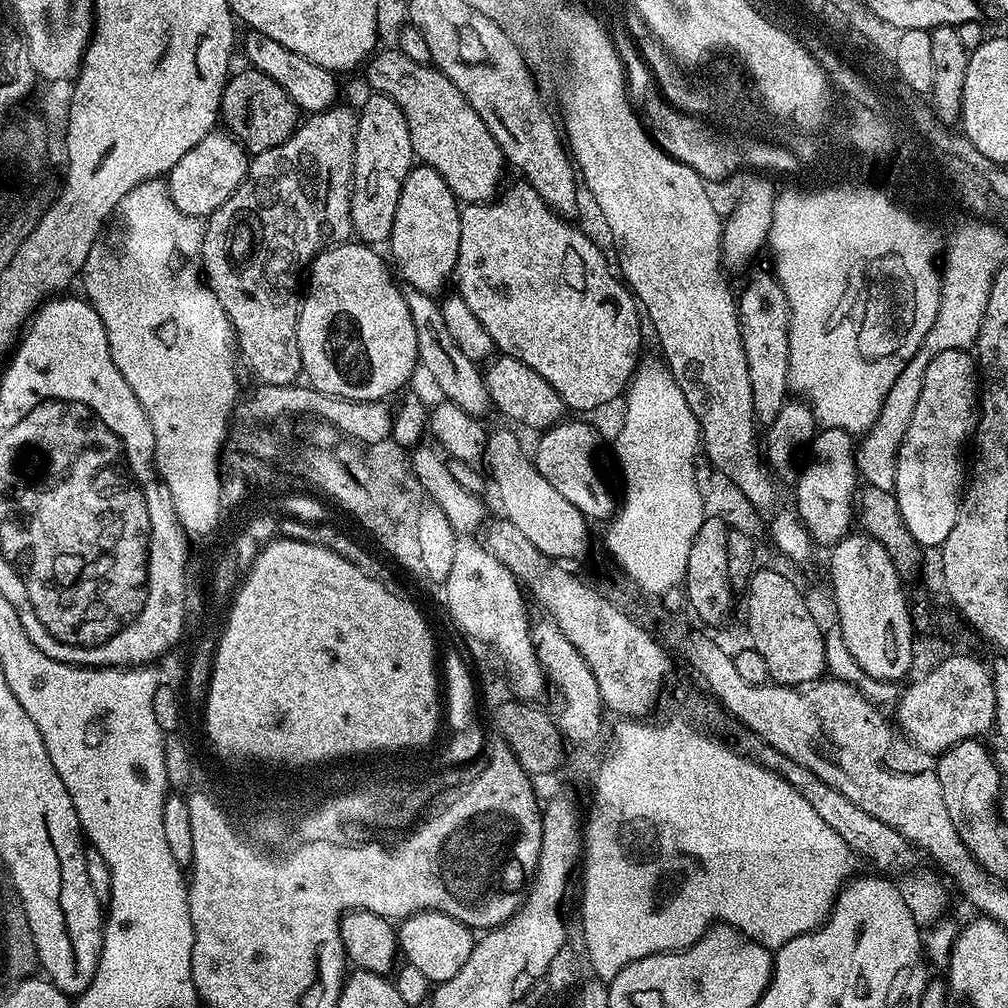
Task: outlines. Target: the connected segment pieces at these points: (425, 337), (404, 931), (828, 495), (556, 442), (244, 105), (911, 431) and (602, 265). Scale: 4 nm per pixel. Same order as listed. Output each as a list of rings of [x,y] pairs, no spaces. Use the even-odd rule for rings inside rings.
[[[404,284],[402,288],[404,301],[410,310],[410,318],[414,318],[414,334],[418,338],[418,364],[428,371],[428,376],[440,387],[440,396],[451,404],[458,405],[466,414],[484,418],[490,412],[490,401],[483,373],[477,361],[466,358],[458,346],[454,346],[454,338],[446,330],[446,322],[435,295],[418,290],[414,286]]]
[[[415,912],[398,924],[398,948],[414,970],[422,970],[433,985],[446,982],[462,970],[474,943],[473,929],[441,912]]]
[[[837,428],[821,429],[809,444],[797,473],[794,482],[794,510],[808,529],[813,543],[819,547],[822,545],[830,548],[851,531],[850,524],[854,522],[855,496],[858,490],[855,449],[856,444],[851,433]]]
[[[583,418],[572,419],[576,420],[565,419],[553,428],[545,428],[539,433],[540,441],[536,444],[536,452],[534,451],[534,463],[542,478],[546,478],[546,482],[550,482],[554,490],[564,495],[566,502],[578,506],[585,518],[604,522],[613,515],[614,504],[612,508],[612,492],[608,489],[603,474],[596,469],[596,451],[602,445],[602,439],[594,426]]]
[[[245,67],[245,72],[233,71],[224,86],[220,99],[219,119],[224,122],[231,137],[249,153],[265,152],[290,138],[298,127],[298,109],[295,102],[274,82],[257,68]]]
[[[942,350],[926,366],[922,390],[914,405],[906,438],[896,455],[898,510],[905,526],[922,549],[939,549],[950,538],[958,518],[960,501],[966,491],[964,443],[969,443],[978,424],[978,364],[971,351]]]
[[[526,182],[512,184],[503,189],[491,202],[477,202],[469,204],[460,214],[460,245],[458,246],[458,262],[454,273],[455,291],[474,310],[474,315],[478,317],[478,322],[486,326],[486,334],[490,334],[493,345],[503,355],[518,358],[518,362],[526,362],[530,370],[536,370],[562,398],[565,409],[574,411],[576,414],[583,414],[588,410],[593,410],[594,406],[599,406],[602,402],[609,402],[611,399],[624,396],[629,384],[632,383],[633,376],[636,375],[638,361],[641,359],[640,346],[642,339],[639,334],[638,310],[636,309],[636,297],[622,283],[621,277],[617,275],[608,265],[606,257],[600,253],[600,248],[583,232],[580,228],[575,228],[571,219],[565,218],[560,213],[555,212],[550,205]]]

